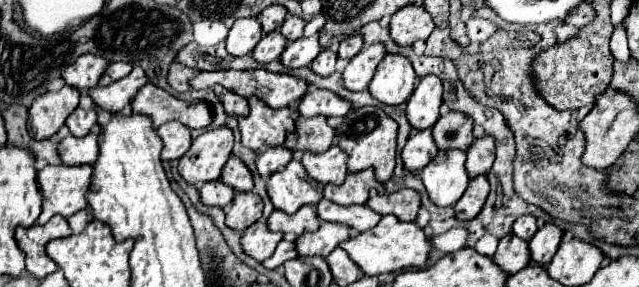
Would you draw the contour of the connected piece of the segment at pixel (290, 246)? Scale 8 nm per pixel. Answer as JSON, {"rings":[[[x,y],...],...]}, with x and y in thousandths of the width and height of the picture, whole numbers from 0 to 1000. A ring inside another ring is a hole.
{"rings":[[[444,833],[444,840],[435,847],[429,889],[419,895],[419,902],[413,909],[413,930],[416,930],[416,937],[432,937],[432,930],[438,930],[444,909],[451,909],[451,902],[463,902],[463,895],[466,895],[463,840],[448,840],[448,833]]]}

